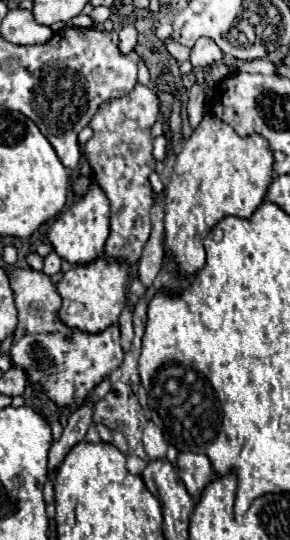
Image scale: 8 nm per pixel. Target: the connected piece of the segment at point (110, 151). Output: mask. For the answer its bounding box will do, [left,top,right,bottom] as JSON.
[84,83,158,265]

